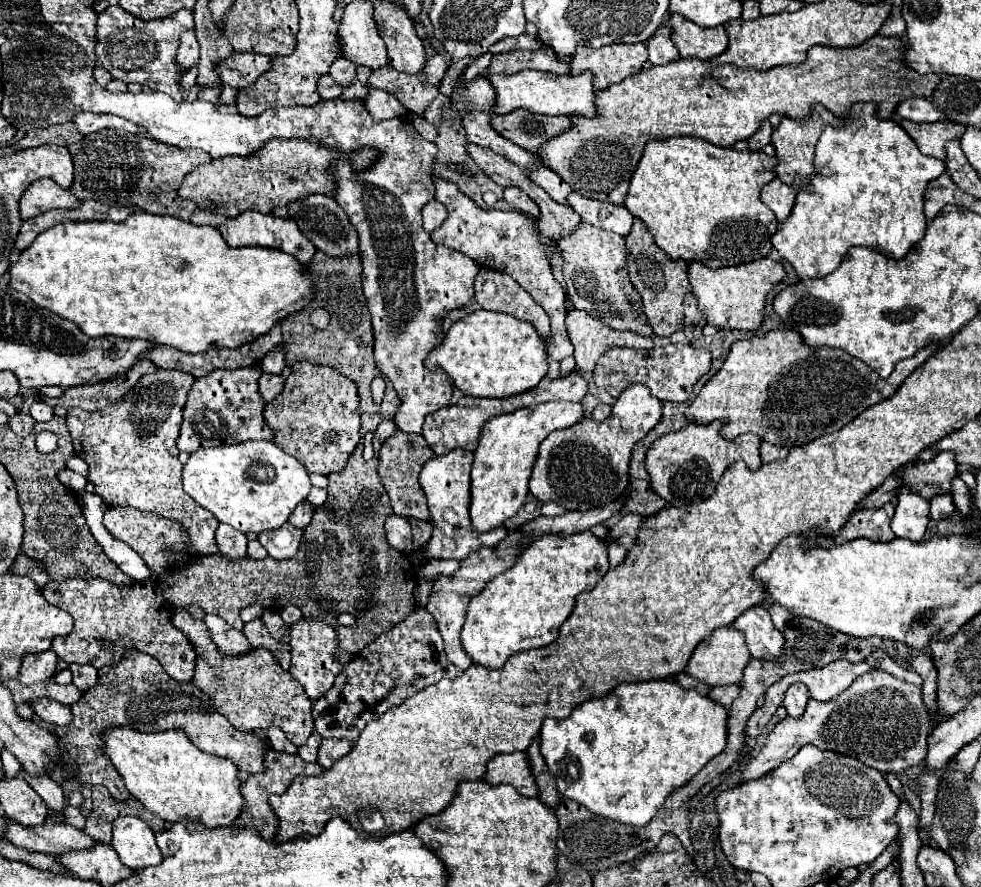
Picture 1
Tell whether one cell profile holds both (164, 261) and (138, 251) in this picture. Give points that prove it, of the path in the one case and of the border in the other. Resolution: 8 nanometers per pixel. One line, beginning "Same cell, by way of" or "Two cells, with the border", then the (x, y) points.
Same cell, by way of (156, 251)

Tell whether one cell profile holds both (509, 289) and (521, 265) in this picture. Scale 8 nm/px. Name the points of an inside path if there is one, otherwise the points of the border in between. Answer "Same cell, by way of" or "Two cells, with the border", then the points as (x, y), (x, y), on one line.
Two cells, with the border (481, 268), (495, 269), (510, 275), (524, 291), (527, 291), (534, 298), (538, 305), (542, 306), (546, 315), (550, 318), (550, 326)

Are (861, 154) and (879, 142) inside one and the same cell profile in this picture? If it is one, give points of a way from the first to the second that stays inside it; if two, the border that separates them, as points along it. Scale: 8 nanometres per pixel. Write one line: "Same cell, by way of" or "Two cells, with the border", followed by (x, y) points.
Same cell, by way of (870, 147)

